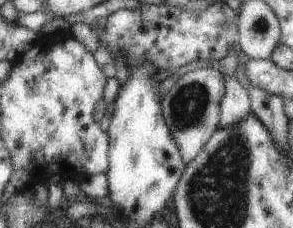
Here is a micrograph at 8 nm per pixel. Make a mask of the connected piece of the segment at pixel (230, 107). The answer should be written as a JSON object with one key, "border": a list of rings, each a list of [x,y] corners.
{"border":[[[225,75],[226,93],[220,102],[220,119],[218,127],[231,126],[240,121],[252,110],[248,89],[235,75]]]}

